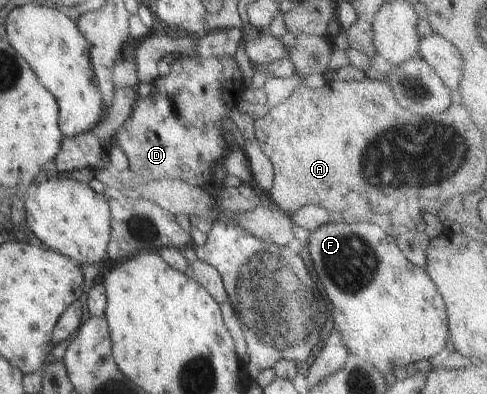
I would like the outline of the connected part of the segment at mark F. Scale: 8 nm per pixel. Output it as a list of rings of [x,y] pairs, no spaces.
[[[325,222],[310,230],[307,253],[313,271],[323,285],[323,293],[331,307],[333,325],[349,354],[357,354],[379,373],[394,367],[405,367],[421,359],[430,360],[448,346],[446,309],[435,284],[423,268],[413,265],[399,251],[394,239],[373,222]]]

